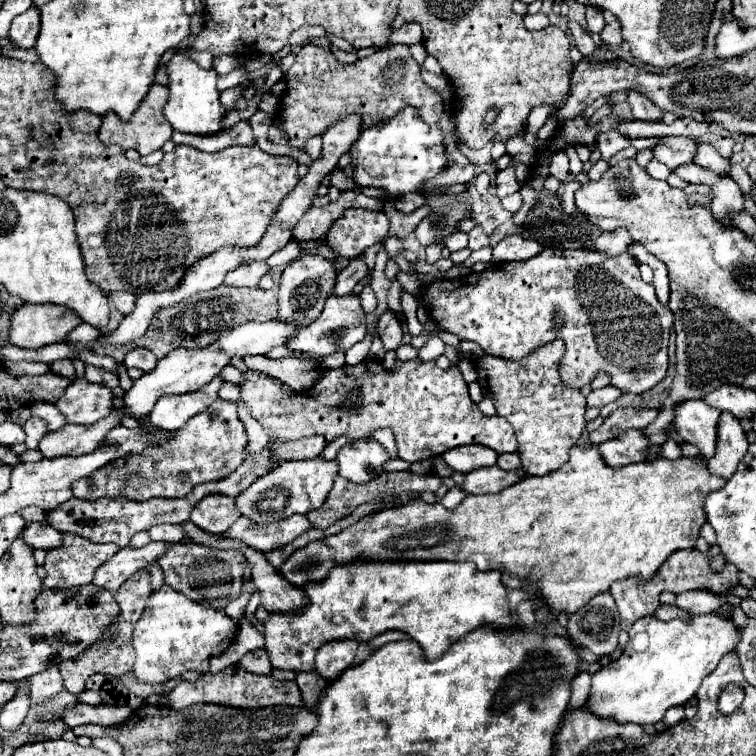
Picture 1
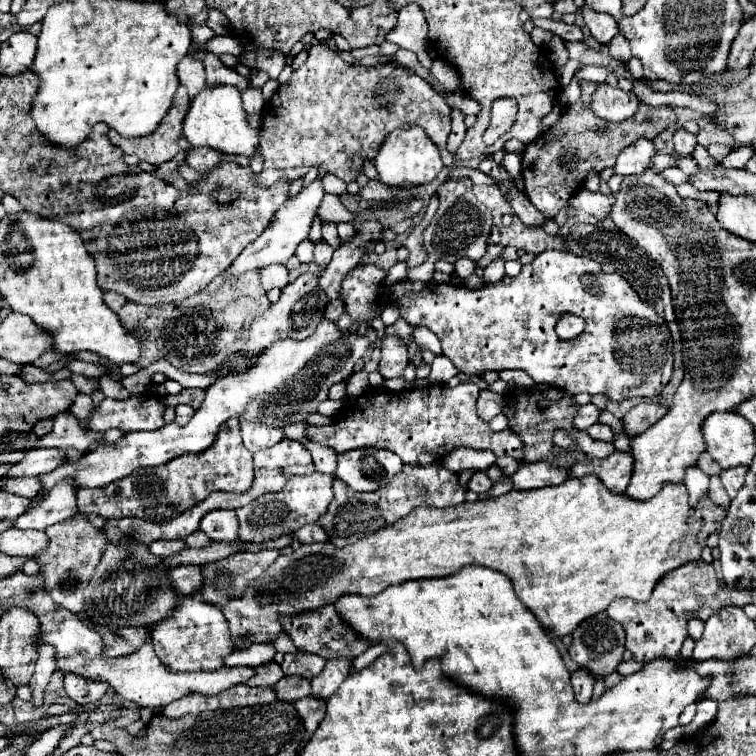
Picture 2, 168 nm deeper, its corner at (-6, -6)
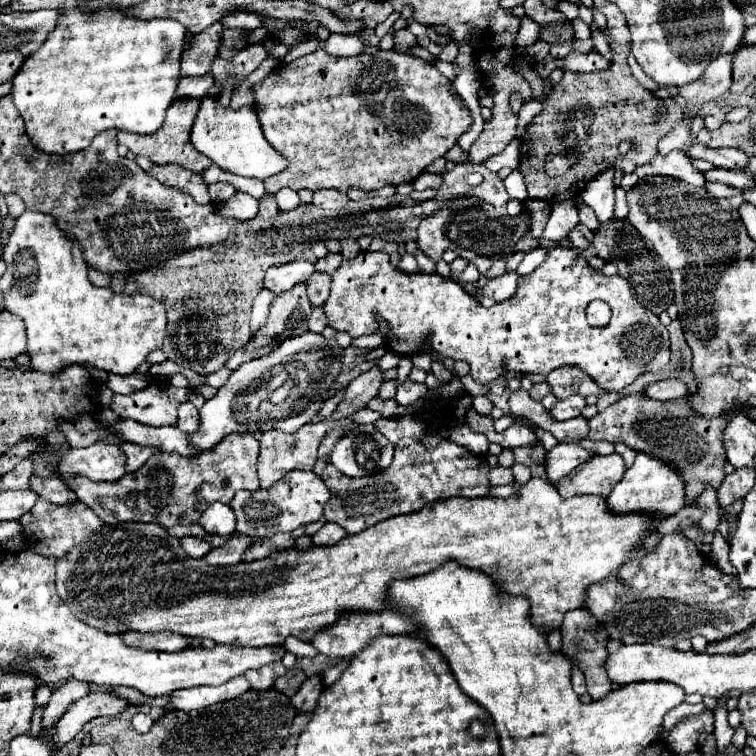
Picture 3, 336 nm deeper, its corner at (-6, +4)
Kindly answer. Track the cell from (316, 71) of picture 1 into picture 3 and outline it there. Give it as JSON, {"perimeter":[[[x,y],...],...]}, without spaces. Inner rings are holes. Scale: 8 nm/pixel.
{"perimeter":[[[318,48],[312,54],[272,70],[270,76],[254,86],[254,92],[254,108],[264,138],[288,160],[286,170],[264,182],[266,192],[278,192],[280,188],[338,188],[346,192],[352,186],[376,190],[386,184],[414,182],[414,178],[450,150],[458,136],[472,124],[468,108],[462,104],[448,78],[438,74],[434,66],[424,66],[424,60],[396,52],[338,58]]]}

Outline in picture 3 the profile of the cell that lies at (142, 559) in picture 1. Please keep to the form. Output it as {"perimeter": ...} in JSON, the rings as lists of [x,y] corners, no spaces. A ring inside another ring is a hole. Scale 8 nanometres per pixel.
{"perimeter":[[[326,522],[316,534],[312,534],[312,542],[314,542],[314,544],[326,544],[326,546],[332,546],[332,544],[340,542],[344,536],[346,536],[346,530],[344,530],[344,528],[340,528],[338,524]]]}

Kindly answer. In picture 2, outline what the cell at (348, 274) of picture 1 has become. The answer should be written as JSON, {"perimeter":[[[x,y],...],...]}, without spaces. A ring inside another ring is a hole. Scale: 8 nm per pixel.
{"perimeter":[[[336,298],[334,302],[328,302],[328,304],[326,304],[326,310],[324,310],[324,320],[336,322],[342,314],[344,314],[344,306],[342,306],[342,304],[340,304],[340,300]]]}

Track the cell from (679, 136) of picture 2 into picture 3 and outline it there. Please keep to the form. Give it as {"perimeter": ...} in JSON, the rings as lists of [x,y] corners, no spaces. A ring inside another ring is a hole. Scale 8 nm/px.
{"perimeter":[[[694,142],[694,148],[686,152],[690,158],[700,158],[706,162],[712,162],[714,166],[722,168],[736,168],[736,166],[746,166],[748,156],[738,150],[738,148],[708,148],[700,142]]]}

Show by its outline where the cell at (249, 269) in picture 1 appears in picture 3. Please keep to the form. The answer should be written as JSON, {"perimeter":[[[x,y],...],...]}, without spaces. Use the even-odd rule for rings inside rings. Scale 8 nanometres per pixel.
{"perimeter":[[[294,260],[282,266],[270,266],[266,270],[264,286],[274,294],[290,290],[298,282],[306,282],[314,274],[314,264],[306,260]]]}

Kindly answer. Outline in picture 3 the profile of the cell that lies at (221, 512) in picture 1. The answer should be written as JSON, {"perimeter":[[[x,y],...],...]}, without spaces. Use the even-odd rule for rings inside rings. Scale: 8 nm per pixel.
{"perimeter":[[[210,504],[210,508],[206,508],[206,512],[202,512],[198,522],[204,526],[206,532],[220,534],[220,536],[228,536],[236,528],[234,512],[228,504]]]}

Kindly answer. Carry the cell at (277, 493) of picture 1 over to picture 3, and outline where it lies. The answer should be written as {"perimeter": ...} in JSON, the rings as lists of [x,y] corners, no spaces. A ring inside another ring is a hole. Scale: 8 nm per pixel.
{"perimeter":[[[294,470],[288,472],[278,484],[268,490],[238,490],[234,500],[230,502],[236,514],[236,530],[244,536],[274,536],[278,532],[292,532],[302,524],[316,522],[322,516],[324,504],[328,502],[328,488],[320,476],[314,472]]]}

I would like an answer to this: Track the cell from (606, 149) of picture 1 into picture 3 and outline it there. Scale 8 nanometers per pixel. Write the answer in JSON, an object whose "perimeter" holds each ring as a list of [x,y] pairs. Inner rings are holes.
{"perimeter":[[[656,152],[656,156],[650,162],[636,166],[636,174],[640,178],[656,176],[656,174],[674,176],[692,186],[704,186],[702,174],[688,162],[688,156],[684,152],[670,152],[670,156],[662,156],[660,152]]]}

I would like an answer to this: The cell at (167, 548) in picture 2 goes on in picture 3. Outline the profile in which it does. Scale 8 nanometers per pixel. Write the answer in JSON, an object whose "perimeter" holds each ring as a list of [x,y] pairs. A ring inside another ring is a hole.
{"perimeter":[[[192,536],[180,538],[180,546],[182,546],[182,550],[184,550],[188,556],[192,556],[192,558],[200,558],[200,556],[204,556],[206,552],[210,552],[210,548],[212,548],[206,540],[202,540],[202,538],[192,538]]]}

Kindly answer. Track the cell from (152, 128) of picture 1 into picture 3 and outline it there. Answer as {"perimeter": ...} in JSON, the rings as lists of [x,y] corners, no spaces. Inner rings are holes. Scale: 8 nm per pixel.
{"perimeter":[[[174,100],[166,112],[166,120],[162,124],[162,128],[150,136],[134,136],[132,132],[118,132],[118,142],[128,146],[130,152],[138,154],[138,156],[148,156],[154,164],[180,164],[184,168],[190,168],[194,172],[202,172],[204,168],[210,166],[210,160],[206,160],[206,156],[202,156],[200,152],[194,152],[194,146],[190,144],[190,128],[194,122],[194,116],[198,112],[200,100]]]}

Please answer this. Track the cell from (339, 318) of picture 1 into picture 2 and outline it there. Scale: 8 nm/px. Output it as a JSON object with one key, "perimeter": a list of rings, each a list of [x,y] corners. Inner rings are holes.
{"perimeter":[[[322,320],[310,338],[300,342],[294,342],[292,338],[272,342],[246,370],[232,372],[230,376],[220,378],[214,386],[206,390],[206,398],[188,426],[180,428],[176,422],[172,422],[166,424],[162,430],[128,434],[126,438],[122,438],[122,442],[118,442],[118,446],[100,444],[92,452],[80,456],[76,462],[66,462],[50,474],[40,474],[42,486],[46,486],[48,492],[54,482],[60,482],[60,478],[72,476],[78,478],[80,488],[102,488],[130,476],[138,468],[166,464],[172,458],[182,456],[184,452],[200,454],[214,444],[220,426],[230,418],[244,418],[248,422],[254,422],[258,418],[260,422],[274,428],[282,428],[284,424],[292,422],[304,424],[310,414],[318,412],[318,404],[328,398],[330,386],[346,380],[354,372],[354,364],[366,354],[366,350],[366,336],[356,336],[348,332],[342,334],[336,328],[336,322]]]}

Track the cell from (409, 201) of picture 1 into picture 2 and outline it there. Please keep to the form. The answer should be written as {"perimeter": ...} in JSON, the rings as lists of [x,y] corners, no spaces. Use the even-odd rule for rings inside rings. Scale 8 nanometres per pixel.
{"perimeter":[[[318,242],[316,244],[316,252],[314,252],[314,262],[324,270],[328,264],[330,264],[330,260],[332,260],[332,248],[326,244],[326,242]]]}

